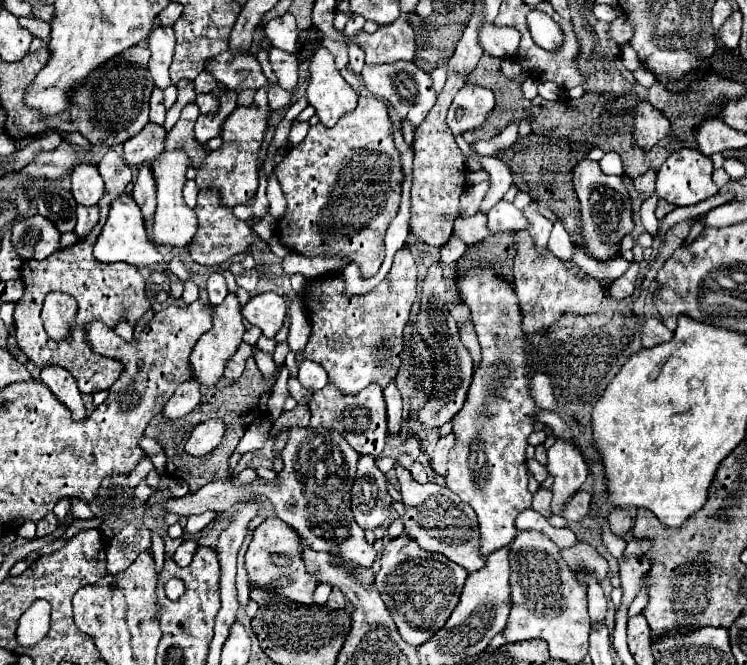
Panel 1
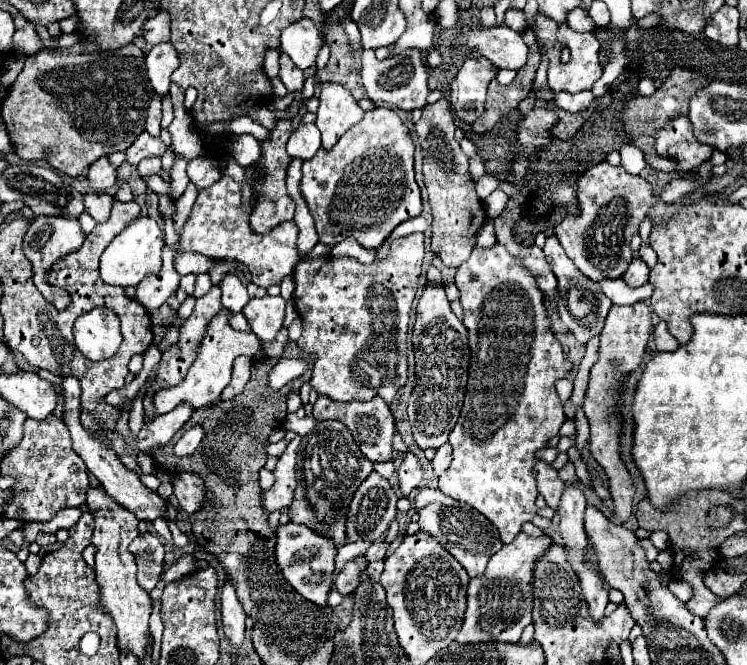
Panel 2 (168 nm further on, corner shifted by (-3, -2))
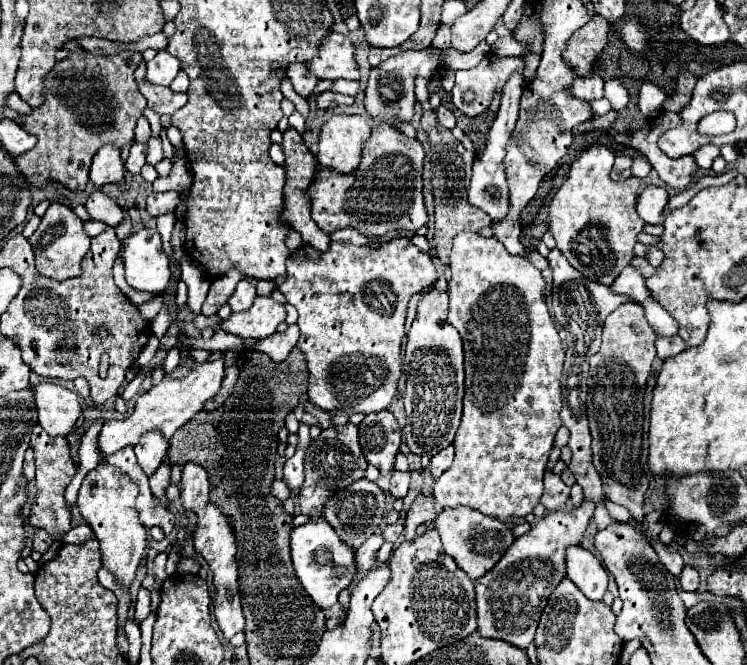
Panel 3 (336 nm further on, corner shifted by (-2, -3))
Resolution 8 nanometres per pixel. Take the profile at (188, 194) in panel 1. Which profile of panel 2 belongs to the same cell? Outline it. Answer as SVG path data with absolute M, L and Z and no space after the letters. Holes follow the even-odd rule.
M148 175L148 177L146 177L146 185L148 185L154 193L158 193L158 195L160 195L160 193L168 193L168 195L170 195L170 189L172 189L172 187L170 187L168 183L164 183L158 175Z

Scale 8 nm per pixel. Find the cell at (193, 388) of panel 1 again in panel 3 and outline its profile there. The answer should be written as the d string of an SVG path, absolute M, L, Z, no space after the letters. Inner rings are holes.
M159 432L143 434L143 440L139 440L139 444L135 444L137 462L147 476L151 476L159 468L159 464L163 462L163 458L167 454L167 448L169 448L169 440L163 440L163 436L159 436Z

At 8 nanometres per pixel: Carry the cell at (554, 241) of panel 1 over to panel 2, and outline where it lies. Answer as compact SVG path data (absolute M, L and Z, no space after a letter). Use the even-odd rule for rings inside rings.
M604 279L600 281L600 285L604 287L604 295L608 295L608 299L614 305L634 305L638 301L646 301L652 295L652 285L646 283L642 287L630 287L624 279Z

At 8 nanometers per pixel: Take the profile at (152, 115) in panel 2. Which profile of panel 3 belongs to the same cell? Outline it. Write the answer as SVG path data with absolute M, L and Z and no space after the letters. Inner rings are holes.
M141 116L137 120L137 126L135 126L135 140L137 142L149 142L151 138L151 128L149 128L149 122L145 116Z

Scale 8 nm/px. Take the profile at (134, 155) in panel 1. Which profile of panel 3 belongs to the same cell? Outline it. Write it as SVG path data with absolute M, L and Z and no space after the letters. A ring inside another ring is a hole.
M133 142L125 168L127 168L131 174L139 174L139 170L141 170L143 164L145 164L145 154L147 154L147 144Z

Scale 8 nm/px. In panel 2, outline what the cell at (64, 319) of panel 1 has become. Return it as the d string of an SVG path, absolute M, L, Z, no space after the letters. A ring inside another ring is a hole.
M42 215L42 217L36 217L32 223L30 223L30 229L28 233L24 235L24 253L28 257L28 261L32 263L33 269L33 281L38 290L48 299L56 305L56 309L66 309L68 303L70 303L70 297L68 293L63 289L58 289L58 287L51 286L48 281L48 269L52 269L52 265L78 251L84 243L86 235L82 233L80 229L80 221L78 219L68 219L68 217L54 217L54 215Z

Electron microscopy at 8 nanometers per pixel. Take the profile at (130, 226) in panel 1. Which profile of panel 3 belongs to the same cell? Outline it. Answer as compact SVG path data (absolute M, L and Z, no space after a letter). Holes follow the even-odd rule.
M155 228L129 234L121 248L127 284L135 290L163 292L169 282L169 258Z

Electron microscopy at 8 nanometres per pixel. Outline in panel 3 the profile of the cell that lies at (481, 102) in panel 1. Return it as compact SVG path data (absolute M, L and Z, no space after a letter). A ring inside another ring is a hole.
M487 54L479 66L455 72L455 86L451 90L453 104L469 118L479 116L489 108L493 92L501 92L513 72L523 74L523 58Z

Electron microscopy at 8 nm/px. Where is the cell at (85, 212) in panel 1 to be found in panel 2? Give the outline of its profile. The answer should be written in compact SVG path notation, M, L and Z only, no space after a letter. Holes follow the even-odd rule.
M94 191L94 193L84 195L84 203L86 203L86 213L90 213L96 219L96 223L102 223L110 215L112 195L102 193L102 191Z

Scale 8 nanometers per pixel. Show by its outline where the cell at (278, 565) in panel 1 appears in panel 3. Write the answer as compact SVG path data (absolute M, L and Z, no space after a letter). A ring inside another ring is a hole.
M309 520L307 524L291 530L291 560L301 586L323 610L331 608L337 602L339 592L347 588L349 582L355 578L353 550L339 540L335 530L331 530L325 520Z

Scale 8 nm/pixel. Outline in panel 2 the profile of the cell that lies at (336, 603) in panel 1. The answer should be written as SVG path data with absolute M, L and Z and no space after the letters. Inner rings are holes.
M358 555L358 557L354 557L352 561L348 561L344 567L342 567L342 571L338 573L338 577L336 577L336 589L346 597L346 595L350 595L356 587L358 587L358 583L360 583L360 579L358 579L358 573L362 573L364 569L368 567L368 561L366 561L366 557L364 555Z

